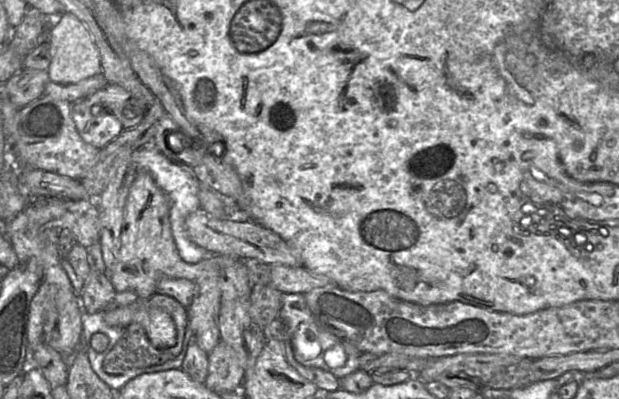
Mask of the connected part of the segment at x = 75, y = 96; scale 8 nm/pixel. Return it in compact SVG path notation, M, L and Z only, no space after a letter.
M103 73L84 79L78 83L59 84L49 81L44 89L44 95L53 99L70 103L82 100L108 85Z

